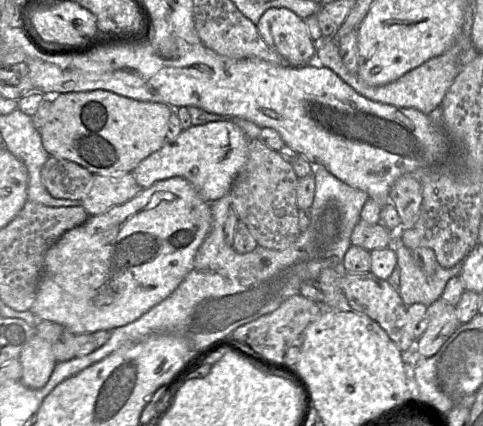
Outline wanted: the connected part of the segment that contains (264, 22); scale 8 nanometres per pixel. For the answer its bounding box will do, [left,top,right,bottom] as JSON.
[256,8,317,66]

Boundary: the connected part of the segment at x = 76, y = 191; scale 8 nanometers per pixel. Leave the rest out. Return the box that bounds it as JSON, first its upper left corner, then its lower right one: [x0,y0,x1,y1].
[41,156,94,201]

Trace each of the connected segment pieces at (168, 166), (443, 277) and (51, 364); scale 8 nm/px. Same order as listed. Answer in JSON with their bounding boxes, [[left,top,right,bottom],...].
[[131,120,249,203],[393,232,463,307],[18,334,57,389]]

